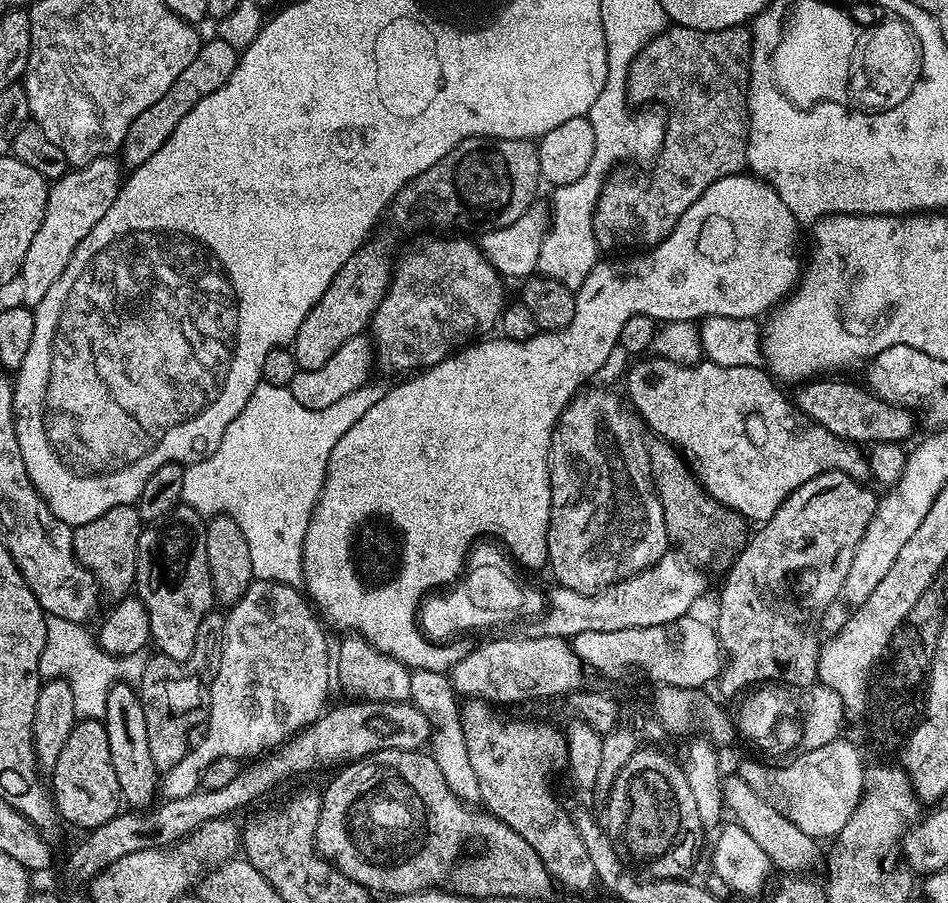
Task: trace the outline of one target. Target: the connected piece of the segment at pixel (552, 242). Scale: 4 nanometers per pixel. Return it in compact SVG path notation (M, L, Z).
M588 171L573 184L562 185L552 192L554 194L552 200L550 199L553 210L551 227L540 247L538 268L543 275L565 282L579 282L584 279L585 272L592 268L592 215L596 212L596 203L602 187L601 177L598 178L595 174L595 171Z

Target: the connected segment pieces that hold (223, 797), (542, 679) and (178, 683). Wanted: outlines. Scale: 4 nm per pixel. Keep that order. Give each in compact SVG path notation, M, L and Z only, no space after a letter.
M381 700L348 703L352 704L329 707L313 724L285 740L275 750L245 763L238 778L222 786L222 790L204 788L194 794L186 794L186 798L165 799L164 804L157 803L151 810L124 810L110 818L110 822L91 829L85 835L88 837L64 860L65 882L91 885L92 879L106 866L118 862L118 858L126 858L126 854L134 854L138 850L173 846L191 835L204 822L231 817L234 814L232 812L262 799L267 792L274 791L283 780L288 780L299 772L312 772L323 764L343 766L378 750L393 748L415 752L429 743L429 723L411 702Z
M517 635L514 640L492 640L481 648L473 647L466 658L450 669L450 677L457 693L504 706L500 704L520 704L523 700L536 700L539 696L575 693L583 687L584 671L583 661L567 639Z
M219 611L208 612L206 618L202 618L194 654L190 654L190 658L175 660L169 656L153 655L153 660L140 676L138 691L142 714L146 714L146 742L150 742L150 758L154 758L154 766L158 770L167 770L182 762L190 747L188 732L196 727L199 729L208 719L210 689L222 662L224 645L225 613Z

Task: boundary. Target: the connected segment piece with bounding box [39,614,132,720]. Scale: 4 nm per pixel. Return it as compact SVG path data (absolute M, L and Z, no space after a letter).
M46 614L46 644L39 656L39 674L45 680L65 680L74 697L74 710L77 719L103 719L106 698L113 685L128 678L132 668L123 657L105 651L97 637L86 630L85 625L74 623L58 615Z

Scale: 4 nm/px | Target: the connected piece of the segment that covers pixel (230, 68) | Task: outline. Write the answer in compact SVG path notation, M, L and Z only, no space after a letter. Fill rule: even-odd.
M219 38L211 39L205 39L201 43L198 54L194 54L194 62L190 62L190 66L186 66L186 70L178 74L174 86L170 86L170 90L166 90L166 94L162 94L162 98L158 98L154 106L142 110L142 114L138 114L134 122L130 122L130 130L126 130L124 145L118 153L125 169L143 168L144 163L152 159L154 153L162 150L170 134L174 134L174 126L178 126L178 122L182 122L182 118L190 114L192 107L202 98L214 94L214 90L218 90L223 84L227 84L230 74L234 74L238 49L230 46L230 42L222 42Z

